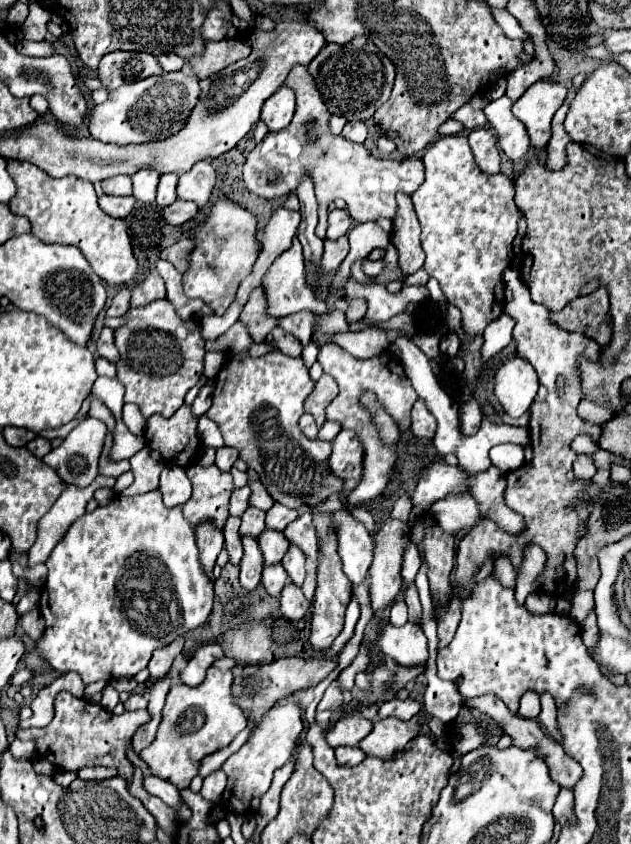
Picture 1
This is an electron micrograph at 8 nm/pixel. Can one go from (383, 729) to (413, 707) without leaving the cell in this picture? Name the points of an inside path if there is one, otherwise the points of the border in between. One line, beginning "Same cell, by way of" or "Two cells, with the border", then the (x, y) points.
Two cells, with the border (377, 719), (397, 717), (397, 719), (400, 719), (401, 721), (410, 721), (413, 717), (419, 716)

